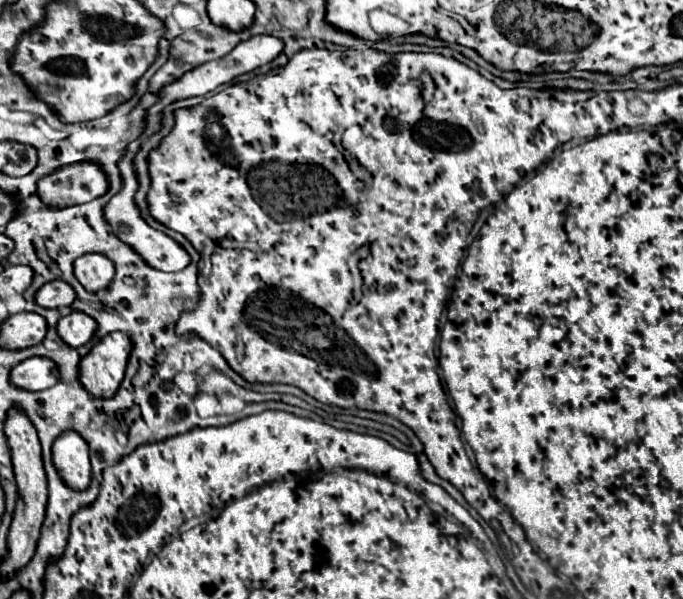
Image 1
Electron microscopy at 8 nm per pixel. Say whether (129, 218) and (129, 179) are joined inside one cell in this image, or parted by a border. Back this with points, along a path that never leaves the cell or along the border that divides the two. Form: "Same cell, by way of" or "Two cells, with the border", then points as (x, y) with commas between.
Same cell, by way of (124, 199)

